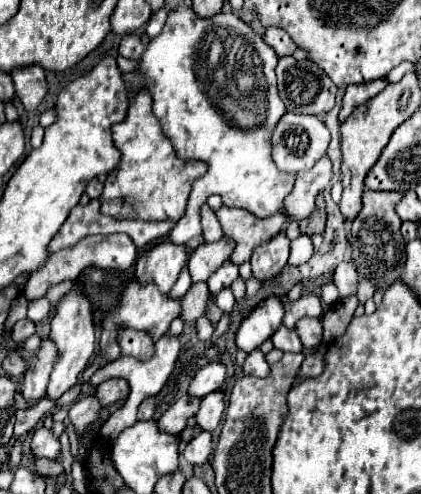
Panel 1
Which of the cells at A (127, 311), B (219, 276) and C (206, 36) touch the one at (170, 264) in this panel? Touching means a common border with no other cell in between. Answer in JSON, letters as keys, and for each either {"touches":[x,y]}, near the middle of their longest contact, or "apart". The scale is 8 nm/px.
{"A":{"touches":[154,284]},"B":"apart","C":{"touches":[175,244]}}

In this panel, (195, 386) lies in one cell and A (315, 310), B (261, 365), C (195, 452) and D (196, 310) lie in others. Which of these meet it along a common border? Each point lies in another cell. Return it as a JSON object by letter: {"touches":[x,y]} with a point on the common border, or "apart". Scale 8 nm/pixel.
{"A":"apart","B":"apart","C":"apart","D":"apart"}

